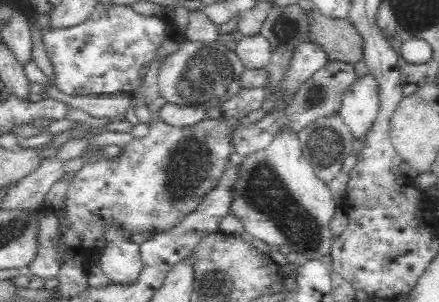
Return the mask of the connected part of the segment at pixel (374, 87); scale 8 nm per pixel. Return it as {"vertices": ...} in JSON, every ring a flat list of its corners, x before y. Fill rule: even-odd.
{"vertices":[[372,73,357,77,344,91,338,114,355,139,363,139,381,104,381,86]]}

